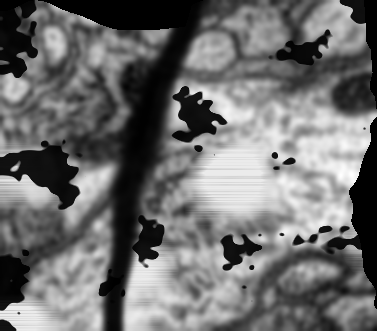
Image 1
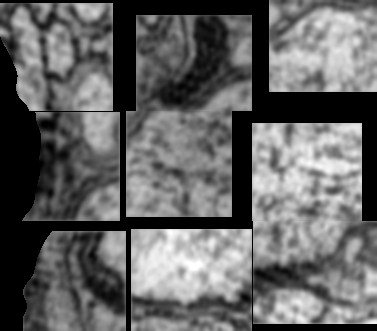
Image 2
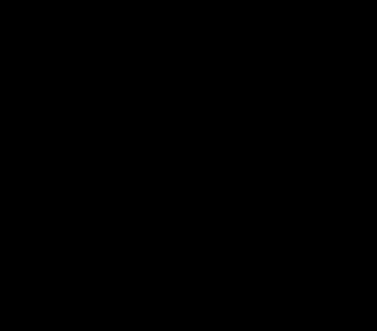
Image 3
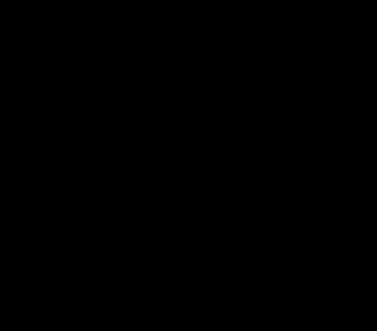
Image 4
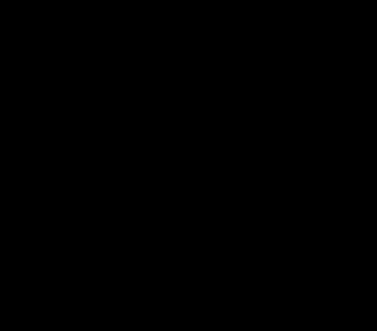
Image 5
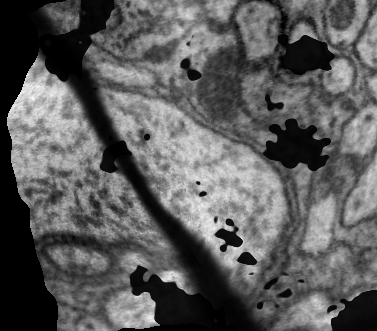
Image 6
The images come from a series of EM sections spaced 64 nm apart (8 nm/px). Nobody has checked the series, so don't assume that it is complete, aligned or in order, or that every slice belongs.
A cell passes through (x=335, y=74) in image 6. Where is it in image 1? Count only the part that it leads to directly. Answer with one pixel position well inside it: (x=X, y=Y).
(x=13, y=87)

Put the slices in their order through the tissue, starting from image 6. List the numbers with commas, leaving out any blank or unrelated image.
6, 2, 1

